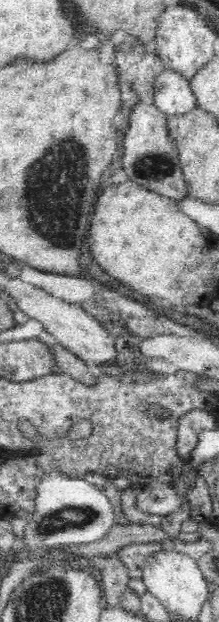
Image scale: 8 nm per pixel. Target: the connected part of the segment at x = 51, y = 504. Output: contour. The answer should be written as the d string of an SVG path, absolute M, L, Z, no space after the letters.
M50 473L40 480L36 486L35 510L27 516L28 525L23 532L25 544L30 548L31 556L37 556L50 549L58 549L68 545L79 545L96 542L104 538L115 525L114 508L104 495L104 490L84 479L73 479L62 473Z

